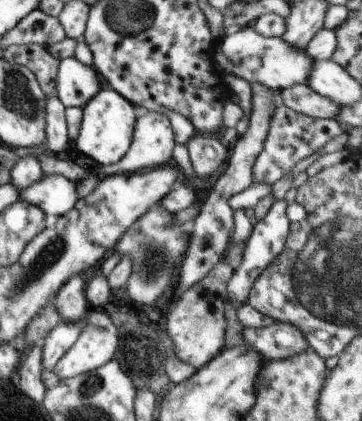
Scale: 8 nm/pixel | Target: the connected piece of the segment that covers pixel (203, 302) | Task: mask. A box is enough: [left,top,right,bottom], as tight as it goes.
[166,259,234,370]

